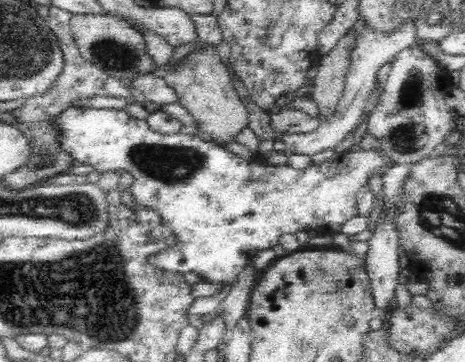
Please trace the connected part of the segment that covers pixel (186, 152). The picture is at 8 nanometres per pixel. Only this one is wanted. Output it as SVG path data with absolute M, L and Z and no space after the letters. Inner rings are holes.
M69 107L59 115L56 124L61 130L61 144L74 157L77 164L88 163L99 174L105 171L127 171L134 180L129 191L137 204L153 208L174 229L176 244L155 255L153 266L165 272L197 273L210 283L231 284L245 263L257 251L271 249L278 244L283 234L294 234L301 229L319 236L332 235L341 231L341 226L350 219L359 217L357 193L369 179L378 173L383 176L394 164L382 151L366 151L353 146L349 151L336 154L320 165L307 169L295 169L285 164L274 167L256 160L245 161L230 153L215 141L188 131L170 135L151 130L145 120L133 119L124 110L77 109Z

